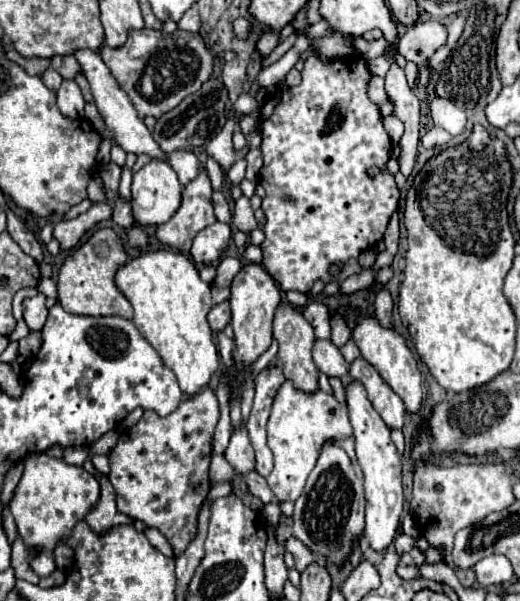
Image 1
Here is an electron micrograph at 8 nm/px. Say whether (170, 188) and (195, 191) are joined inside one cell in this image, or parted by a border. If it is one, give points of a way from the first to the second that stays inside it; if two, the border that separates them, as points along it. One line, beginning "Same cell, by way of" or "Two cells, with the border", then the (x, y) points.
Two cells, with the border (156, 227), (158, 224), (167, 222), (180, 207), (183, 186)

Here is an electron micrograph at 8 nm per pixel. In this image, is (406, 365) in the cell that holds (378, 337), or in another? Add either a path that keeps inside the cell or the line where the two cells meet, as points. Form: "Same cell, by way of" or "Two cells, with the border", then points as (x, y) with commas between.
Same cell, by way of (399, 351)

